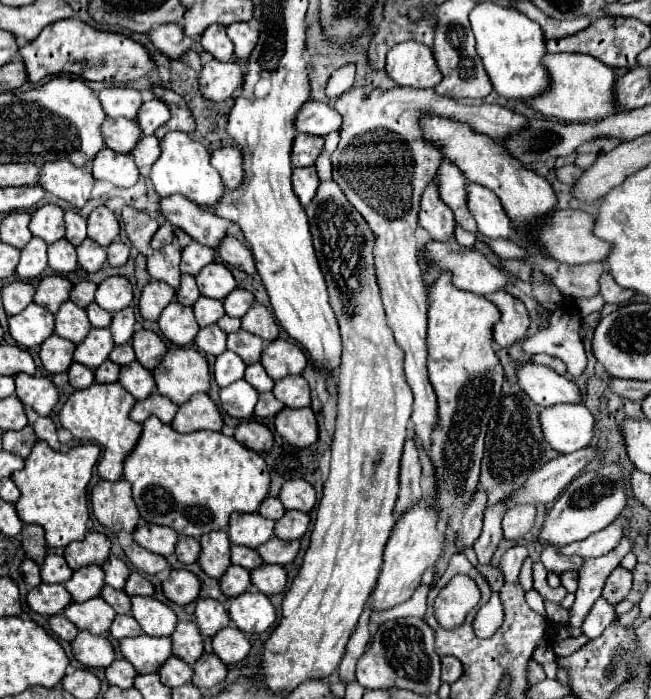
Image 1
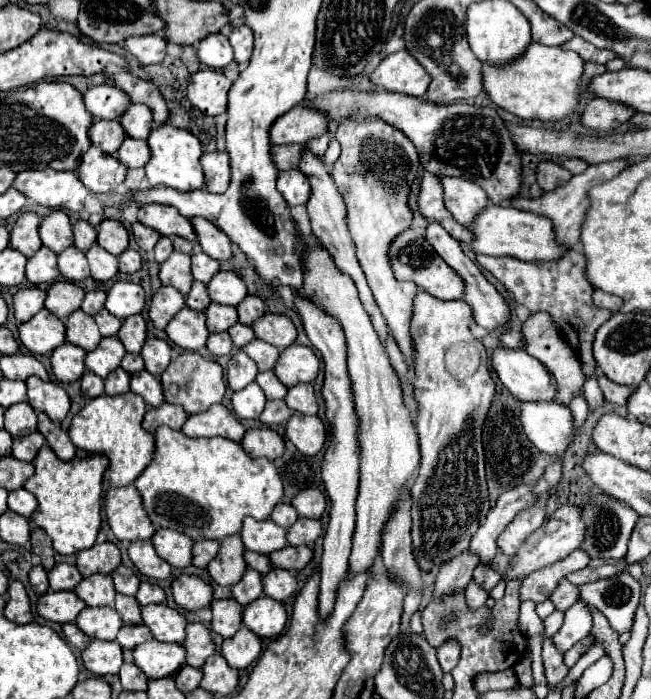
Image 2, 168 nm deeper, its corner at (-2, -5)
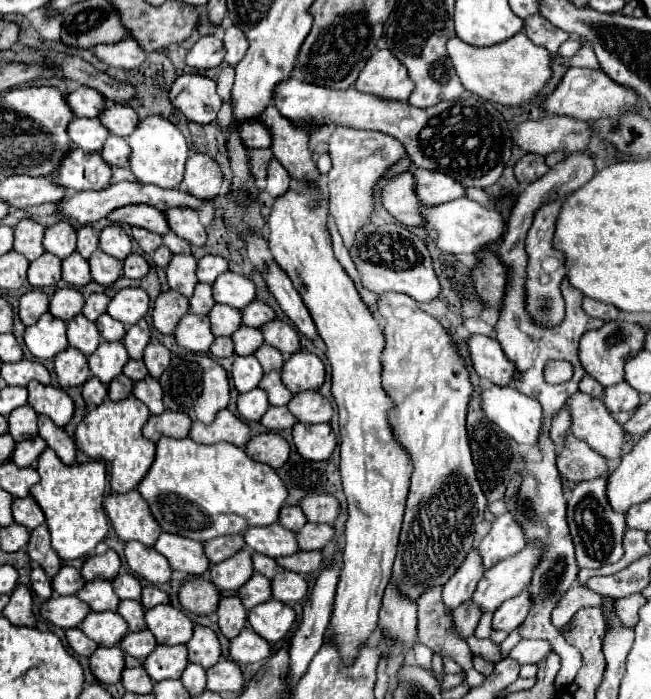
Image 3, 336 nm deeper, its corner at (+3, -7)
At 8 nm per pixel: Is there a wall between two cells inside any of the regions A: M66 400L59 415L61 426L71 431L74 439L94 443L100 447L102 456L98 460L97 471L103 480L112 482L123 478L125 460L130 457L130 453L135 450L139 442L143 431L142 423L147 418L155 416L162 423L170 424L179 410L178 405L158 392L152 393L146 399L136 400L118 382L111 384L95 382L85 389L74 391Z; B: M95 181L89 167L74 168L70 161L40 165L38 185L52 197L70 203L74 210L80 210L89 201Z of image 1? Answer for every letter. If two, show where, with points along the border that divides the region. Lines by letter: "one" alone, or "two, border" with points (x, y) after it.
A: two, border (136, 400), (129, 412), (129, 417), (141, 424)
B: one

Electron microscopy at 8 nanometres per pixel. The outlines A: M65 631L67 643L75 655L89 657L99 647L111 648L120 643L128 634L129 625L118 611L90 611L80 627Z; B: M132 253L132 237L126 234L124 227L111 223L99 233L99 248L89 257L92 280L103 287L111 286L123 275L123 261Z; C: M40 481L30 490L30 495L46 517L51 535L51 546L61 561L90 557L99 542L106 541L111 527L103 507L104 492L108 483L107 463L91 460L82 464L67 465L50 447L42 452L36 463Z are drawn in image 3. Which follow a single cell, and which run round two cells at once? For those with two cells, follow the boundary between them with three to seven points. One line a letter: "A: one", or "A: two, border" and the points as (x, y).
A: two, border (79, 627), (88, 636), (98, 647)
B: two, border (99, 248), (111, 255), (122, 261)
C: one

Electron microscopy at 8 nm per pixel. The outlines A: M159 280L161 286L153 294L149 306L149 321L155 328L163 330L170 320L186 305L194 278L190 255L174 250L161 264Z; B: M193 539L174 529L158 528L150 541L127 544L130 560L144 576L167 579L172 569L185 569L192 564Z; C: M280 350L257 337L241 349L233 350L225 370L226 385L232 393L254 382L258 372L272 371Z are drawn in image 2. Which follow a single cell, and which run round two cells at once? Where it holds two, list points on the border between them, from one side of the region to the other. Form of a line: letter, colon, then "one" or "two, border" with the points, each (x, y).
A: two, border (163, 285), (171, 285), (186, 296)
B: two, border (150, 540), (154, 551), (173, 567)
C: two, border (239, 349), (255, 363), (258, 371)

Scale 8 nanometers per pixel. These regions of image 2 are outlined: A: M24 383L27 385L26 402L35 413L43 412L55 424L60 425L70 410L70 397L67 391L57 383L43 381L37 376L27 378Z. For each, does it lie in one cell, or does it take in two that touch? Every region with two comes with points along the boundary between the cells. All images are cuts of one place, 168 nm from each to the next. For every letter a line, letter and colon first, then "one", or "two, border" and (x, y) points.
A: one

